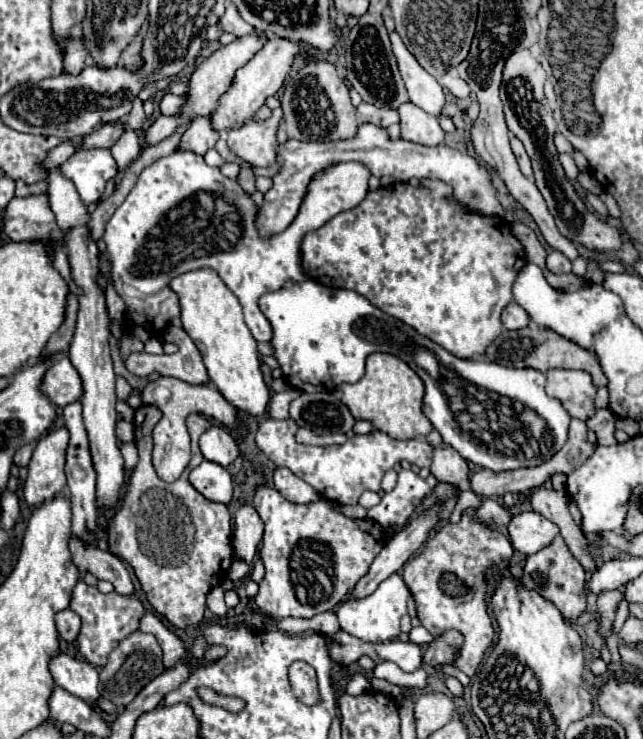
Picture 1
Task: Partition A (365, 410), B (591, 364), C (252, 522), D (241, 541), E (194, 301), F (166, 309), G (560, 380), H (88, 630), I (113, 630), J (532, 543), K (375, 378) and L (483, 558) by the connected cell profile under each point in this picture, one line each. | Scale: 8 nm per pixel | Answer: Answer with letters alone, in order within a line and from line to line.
A K
B
C D
E
F
G
H I
J
L

